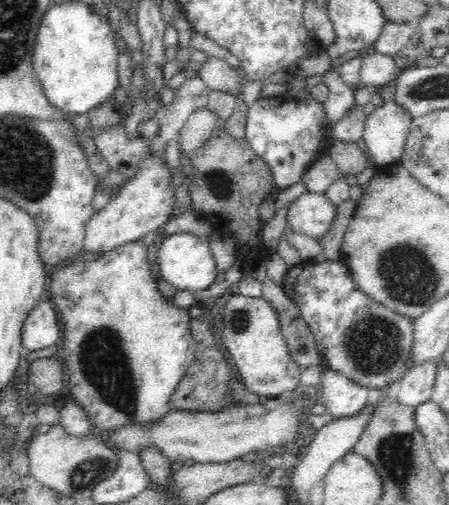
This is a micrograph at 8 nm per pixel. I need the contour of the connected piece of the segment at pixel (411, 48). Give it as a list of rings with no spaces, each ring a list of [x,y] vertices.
[[[387,20],[371,50],[393,58],[399,71],[425,56],[420,27],[416,23],[395,24]]]

